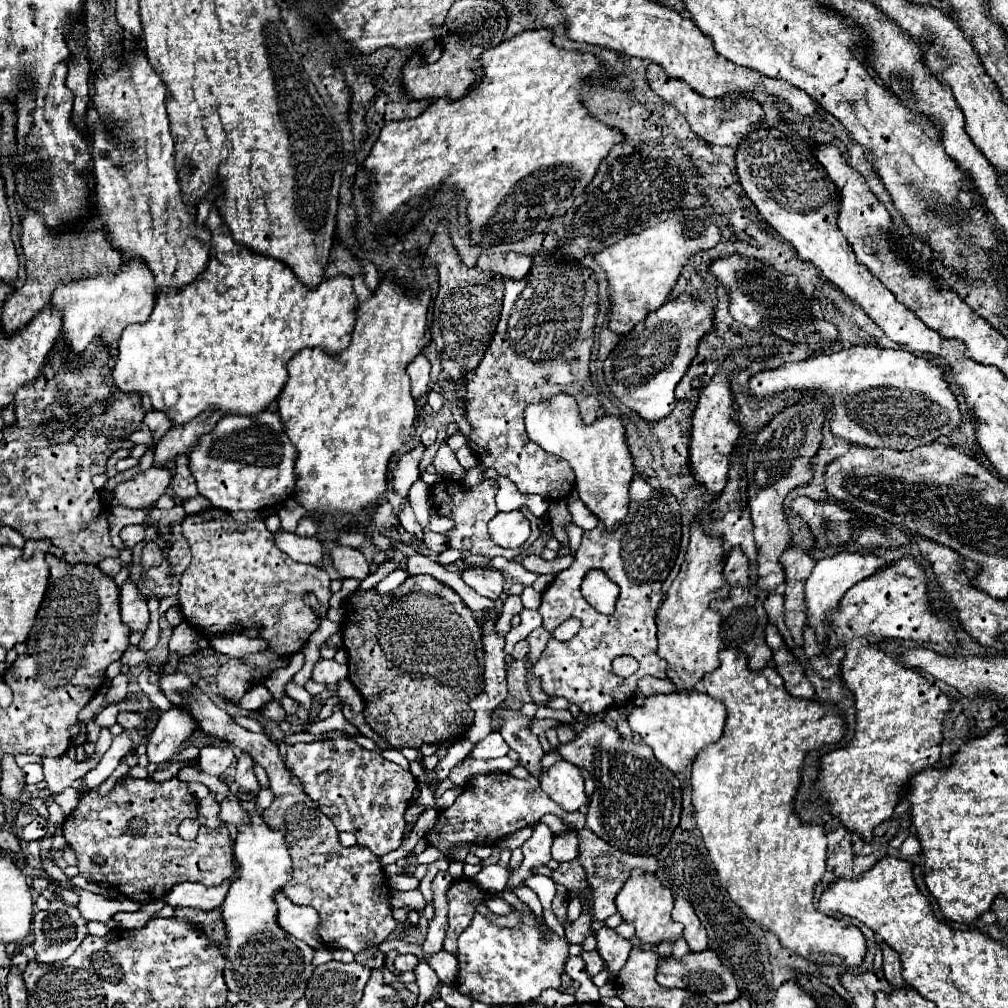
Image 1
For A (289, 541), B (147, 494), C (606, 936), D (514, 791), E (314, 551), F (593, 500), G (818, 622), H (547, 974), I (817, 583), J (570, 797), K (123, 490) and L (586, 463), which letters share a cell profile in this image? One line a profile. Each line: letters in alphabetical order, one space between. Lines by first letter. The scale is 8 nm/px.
A E
B K
C
D
F L
G I
H
J

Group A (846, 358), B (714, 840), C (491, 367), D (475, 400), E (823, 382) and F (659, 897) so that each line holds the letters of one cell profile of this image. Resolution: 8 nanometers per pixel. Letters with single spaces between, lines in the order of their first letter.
A E
B
C D
F

